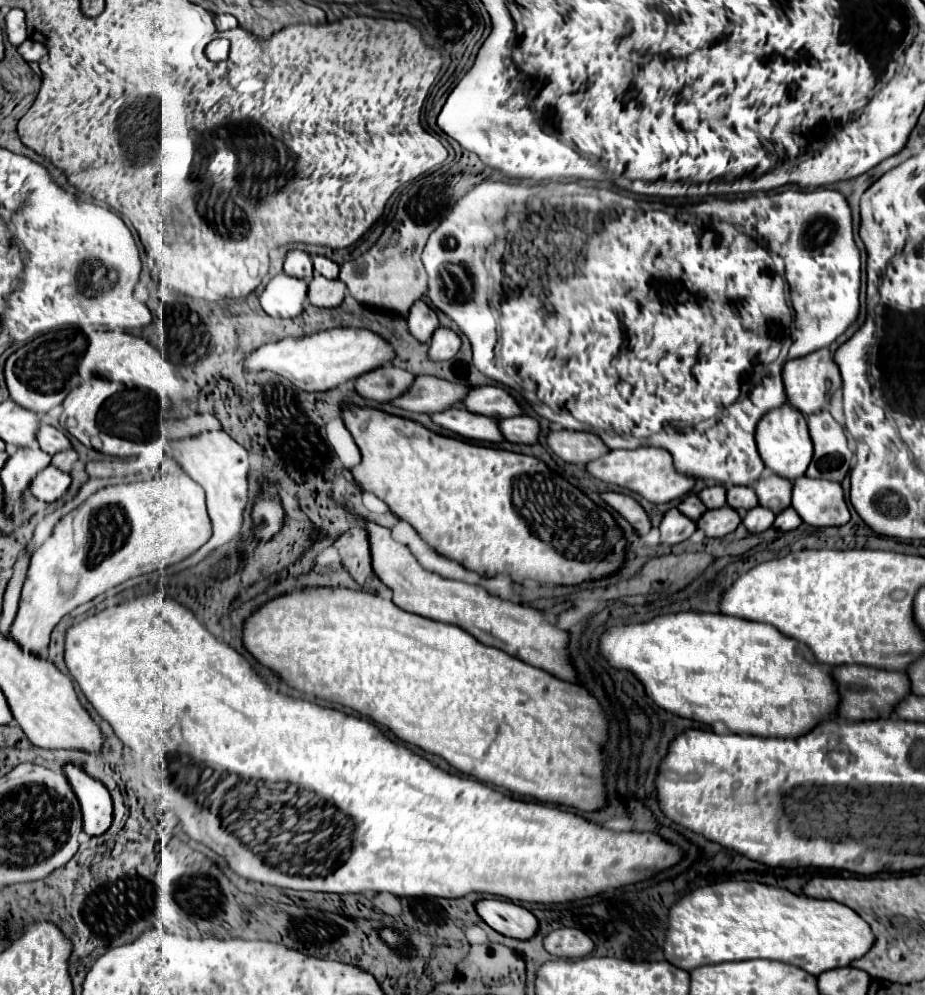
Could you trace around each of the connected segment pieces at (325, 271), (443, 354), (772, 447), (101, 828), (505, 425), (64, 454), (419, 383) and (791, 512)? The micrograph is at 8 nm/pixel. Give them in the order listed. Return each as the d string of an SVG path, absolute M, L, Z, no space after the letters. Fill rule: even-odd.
M315 255L313 257L313 267L315 267L315 273L319 273L327 279L337 279L339 277L339 265L335 261L331 261L329 257Z
M439 327L433 333L429 355L433 361L445 361L451 359L459 351L459 347L461 347L461 337L449 327Z
M789 403L763 415L763 419L757 423L757 449L765 467L769 467L773 473L789 481L801 477L807 471L807 465L811 463L813 457L813 443L807 431L805 415L799 415L795 407L791 407Z
M75 765L65 767L65 775L83 809L83 831L89 837L103 835L113 823L113 805L109 791L97 779Z
M521 415L521 417L511 417L511 419L501 419L501 431L507 441L511 443L527 443L533 445L539 439L541 425L537 419Z
M67 449L67 451L59 451L57 455L53 455L53 459L51 459L51 463L55 465L55 467L59 467L61 471L65 471L65 473L69 473L71 469L73 469L73 463L77 461L77 453L73 451L73 449Z
M431 375L417 377L411 389L393 401L393 405L419 411L419 413L435 413L451 407L459 407L463 403L463 395L471 391L473 385L465 383L447 383L447 379L435 379Z
M789 507L789 509L785 509L783 513L777 515L773 527L779 529L779 531L793 531L793 529L797 529L801 523L803 523L803 519L799 519L799 515L795 515L795 509Z

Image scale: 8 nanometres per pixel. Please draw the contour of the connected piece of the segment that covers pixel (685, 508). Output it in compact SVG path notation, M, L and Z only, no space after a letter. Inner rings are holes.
M687 495L687 497L681 501L679 511L681 511L683 515L687 515L689 519L697 521L697 519L707 511L707 509L703 507L703 503L701 503L701 499L699 499L697 495Z

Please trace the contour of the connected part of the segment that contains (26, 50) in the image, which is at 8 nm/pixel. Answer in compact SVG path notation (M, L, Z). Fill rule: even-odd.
M27 39L23 45L19 45L19 53L27 61L41 61L47 55L47 47L43 43L35 43L35 41Z

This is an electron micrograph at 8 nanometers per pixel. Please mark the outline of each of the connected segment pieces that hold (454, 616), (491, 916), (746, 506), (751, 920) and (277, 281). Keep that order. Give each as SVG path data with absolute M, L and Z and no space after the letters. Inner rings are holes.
M365 521L365 531L371 539L371 565L375 567L375 575L379 575L379 579L393 591L393 603L397 607L427 619L459 625L485 645L519 657L521 661L539 667L555 675L557 679L579 683L577 671L569 657L569 633L551 625L543 613L519 603L493 597L479 585L445 579L423 569L407 545L393 541L391 529L387 527Z
M483 899L477 903L477 913L489 927L505 937L525 941L539 931L539 919L525 907L511 901Z
M729 487L727 489L727 505L737 511L749 511L751 507L759 505L759 499L755 499L753 487Z
M723 881L695 889L671 907L669 931L665 941L665 959L677 965L679 969L687 971L723 961L773 959L797 965L811 975L821 975L823 971L851 965L851 961L863 957L873 945L875 933L871 931L871 925L843 903L797 895L789 889L771 887L755 881Z
M279 273L267 283L259 299L265 313L273 317L297 317L307 303L307 281Z

